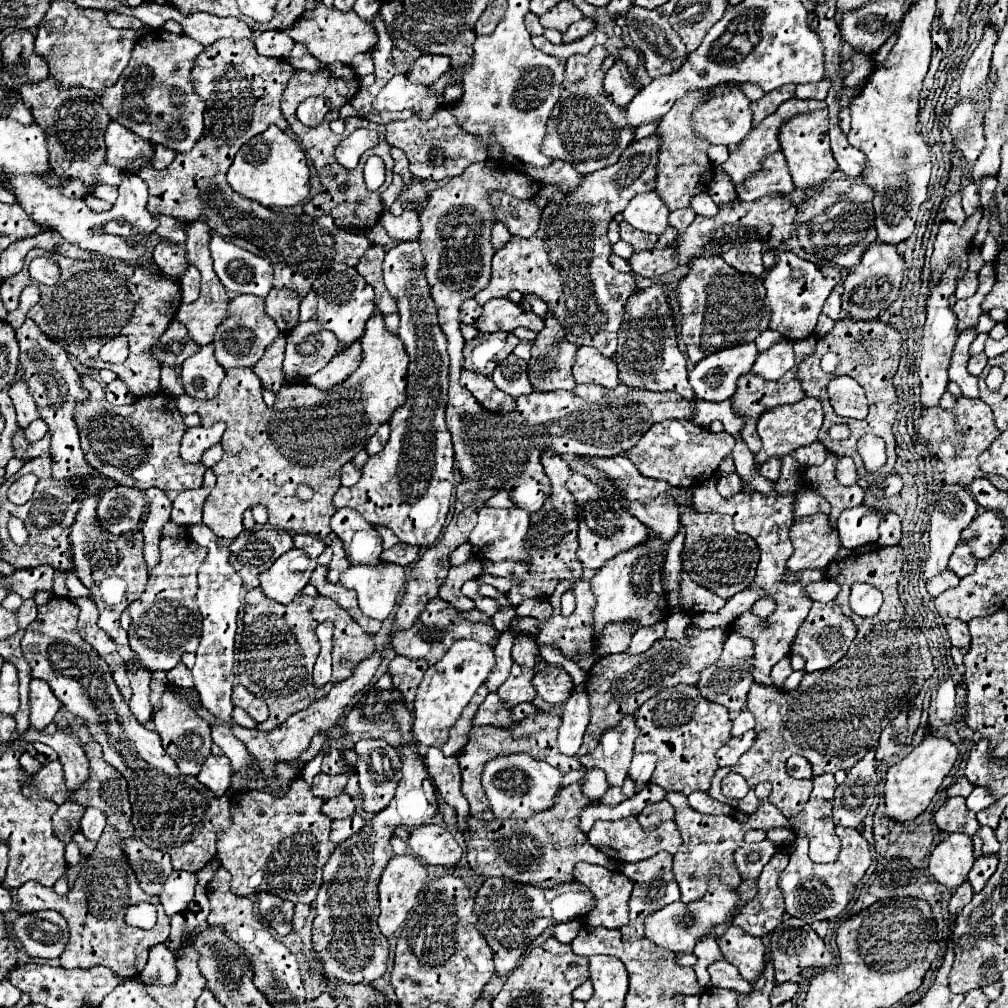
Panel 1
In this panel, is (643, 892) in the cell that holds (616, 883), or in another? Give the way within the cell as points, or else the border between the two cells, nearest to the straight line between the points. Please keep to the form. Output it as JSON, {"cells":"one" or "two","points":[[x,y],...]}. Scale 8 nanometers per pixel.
{"cells":"two","points":[[619,870],[622,871],[633,882],[633,892],[630,896],[629,901],[629,923],[627,923],[627,925],[625,926],[622,926],[619,929]]}

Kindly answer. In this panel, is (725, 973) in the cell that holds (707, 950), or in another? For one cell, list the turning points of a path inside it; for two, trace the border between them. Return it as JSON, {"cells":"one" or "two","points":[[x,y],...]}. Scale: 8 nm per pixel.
{"cells":"two","points":[[711,987],[711,976],[709,967],[712,964],[715,964],[716,962],[719,962],[723,959]]}

